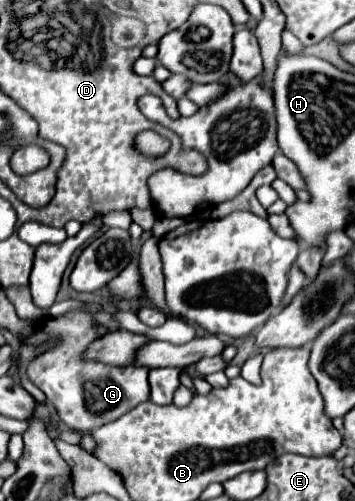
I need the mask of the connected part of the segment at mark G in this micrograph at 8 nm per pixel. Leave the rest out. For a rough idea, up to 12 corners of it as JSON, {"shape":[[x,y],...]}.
{"shape":[[86,312],[48,318],[26,342],[60,336],[28,380],[74,432],[150,398],[148,368],[82,360],[100,334]]}

